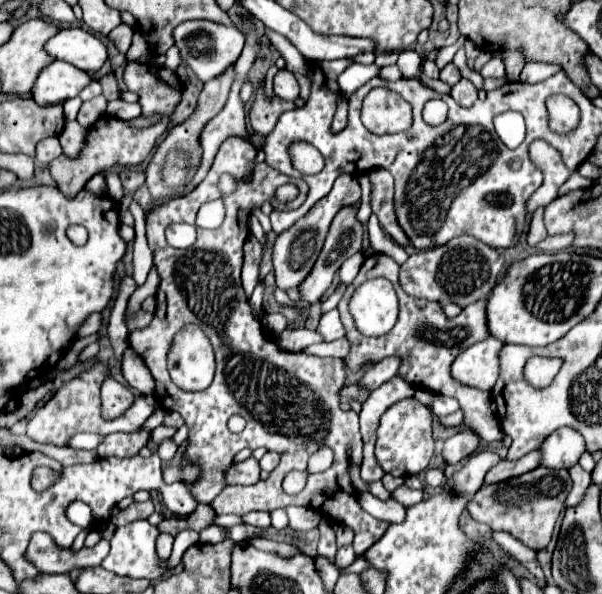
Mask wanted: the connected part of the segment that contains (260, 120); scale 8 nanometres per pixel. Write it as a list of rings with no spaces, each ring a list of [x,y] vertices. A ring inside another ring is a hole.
[[[258,88],[256,92],[256,102],[252,104],[252,110],[250,110],[250,124],[252,124],[252,130],[254,132],[260,132],[260,134],[268,134],[276,128],[280,116],[288,110],[294,110],[296,104],[294,102],[284,102],[284,100],[278,100],[274,96],[272,102],[266,102],[264,96],[262,96],[262,90]]]

